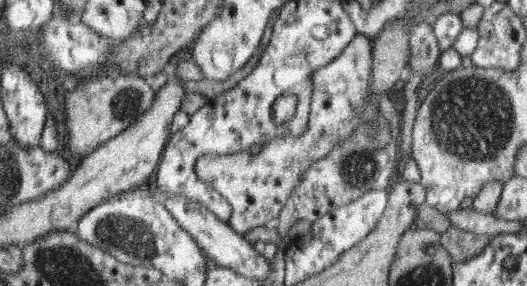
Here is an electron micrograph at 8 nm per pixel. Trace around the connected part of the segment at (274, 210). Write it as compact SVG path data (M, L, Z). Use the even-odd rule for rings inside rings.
M357 33L350 44L332 62L312 73L311 109L308 127L304 133L288 135L284 139L266 140L266 145L262 146L258 154L253 154L250 150L230 155L206 154L196 160L196 177L204 184L211 185L230 204L232 214L228 222L238 234L247 234L251 229L265 225L272 218L278 217L288 197L294 193L294 189L301 182L302 175L312 165L332 153L336 146L348 141L358 126L379 118L379 104L365 103L367 90L371 85L372 39L368 35Z

